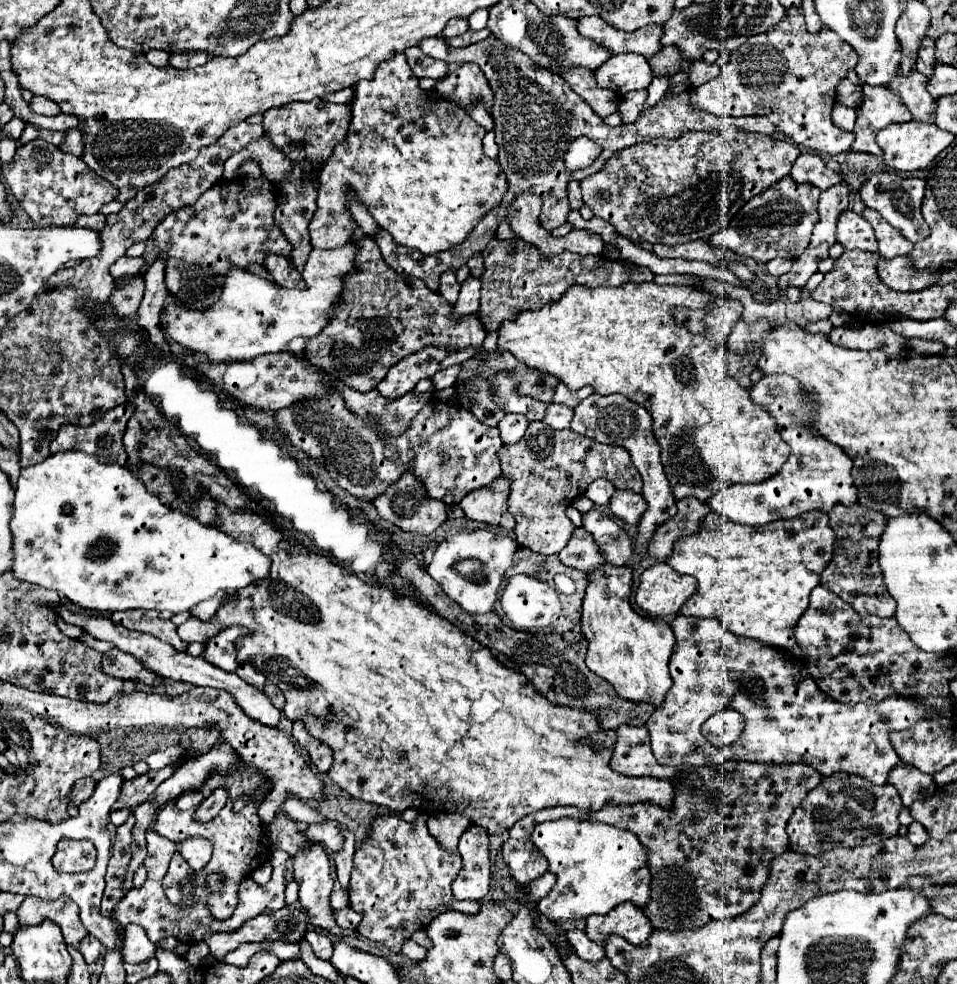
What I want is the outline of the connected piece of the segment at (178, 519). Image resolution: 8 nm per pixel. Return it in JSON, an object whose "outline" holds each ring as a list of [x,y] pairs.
{"outline":[[[66,450],[66,452],[58,452],[48,456],[44,462],[22,468],[18,484],[16,484],[16,500],[14,500],[14,516],[10,520],[10,528],[12,528],[12,536],[14,536],[14,576],[18,580],[30,582],[30,584],[38,584],[50,590],[56,590],[60,596],[66,596],[70,602],[78,604],[80,608],[90,608],[90,610],[100,610],[100,612],[118,612],[118,610],[170,610],[174,614],[178,612],[188,612],[192,606],[196,606],[202,600],[212,598],[216,592],[220,590],[238,590],[248,586],[250,582],[256,582],[260,578],[268,576],[268,568],[270,568],[270,560],[256,550],[252,544],[248,542],[238,542],[226,534],[222,534],[218,528],[212,526],[204,526],[198,520],[172,510],[168,506],[164,506],[160,502],[160,498],[152,492],[146,490],[146,486],[132,476],[132,472],[126,466],[120,464],[100,464],[96,458],[92,458],[90,454],[84,454],[80,450]]]}

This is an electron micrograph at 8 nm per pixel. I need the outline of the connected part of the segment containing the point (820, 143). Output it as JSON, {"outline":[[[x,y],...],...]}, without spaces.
{"outline":[[[788,8],[780,26],[748,38],[748,42],[730,52],[730,62],[720,76],[692,90],[690,104],[720,118],[762,114],[798,146],[818,154],[848,152],[854,134],[836,128],[830,120],[830,110],[836,102],[838,82],[846,78],[856,62],[858,54],[840,36],[826,26],[816,34],[808,32],[802,8]]]}

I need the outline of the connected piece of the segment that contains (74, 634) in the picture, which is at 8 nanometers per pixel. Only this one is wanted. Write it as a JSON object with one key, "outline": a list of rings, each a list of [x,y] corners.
{"outline":[[[58,618],[58,628],[62,630],[62,634],[66,634],[66,636],[70,636],[70,638],[80,638],[80,636],[84,634],[84,630],[82,630],[80,626],[68,624],[68,622],[64,622],[62,618]]]}

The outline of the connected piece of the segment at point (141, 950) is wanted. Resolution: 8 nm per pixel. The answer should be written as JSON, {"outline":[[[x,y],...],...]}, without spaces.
{"outline":[[[128,924],[126,926],[126,934],[124,934],[124,946],[122,946],[122,956],[124,962],[144,962],[155,957],[156,944],[151,942],[144,934],[144,930],[136,924]]]}

